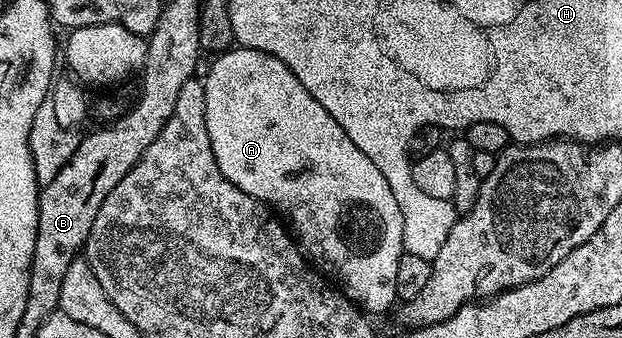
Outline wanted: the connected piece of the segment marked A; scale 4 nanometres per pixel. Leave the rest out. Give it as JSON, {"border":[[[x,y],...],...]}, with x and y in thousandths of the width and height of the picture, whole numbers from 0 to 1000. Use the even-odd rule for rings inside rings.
{"border":[[[370,142],[350,157],[344,172],[349,175],[344,178],[336,222],[328,222],[326,240],[330,249],[333,391],[339,402],[339,438],[346,450],[352,509],[359,509],[359,521],[365,521],[365,533],[371,533],[371,544],[378,544],[378,556],[397,568],[397,580],[431,604],[447,636],[455,639],[457,654],[468,672],[474,713],[484,731],[490,760],[524,814],[537,811],[542,820],[540,843],[569,905],[595,932],[613,929],[617,917],[629,914],[632,893],[640,891],[635,864],[635,805],[641,793],[651,713],[648,710],[648,627],[641,627],[641,604],[635,604],[635,580],[629,568],[629,553],[622,547],[622,533],[616,533],[616,509],[609,509],[609,497],[603,497],[603,485],[596,485],[596,473],[590,473],[590,462],[584,450],[577,450],[577,438],[568,423],[564,402],[558,402],[558,391],[551,391],[551,379],[545,379],[545,367],[532,343],[532,331],[526,331],[526,320],[519,320],[519,308],[513,308],[513,296],[506,296],[500,284],[500,272],[494,272],[494,260],[487,260],[487,249],[481,249],[474,213],[468,213],[468,201],[461,201],[461,189],[455,189],[455,178],[449,178],[429,154],[392,142]]]}

